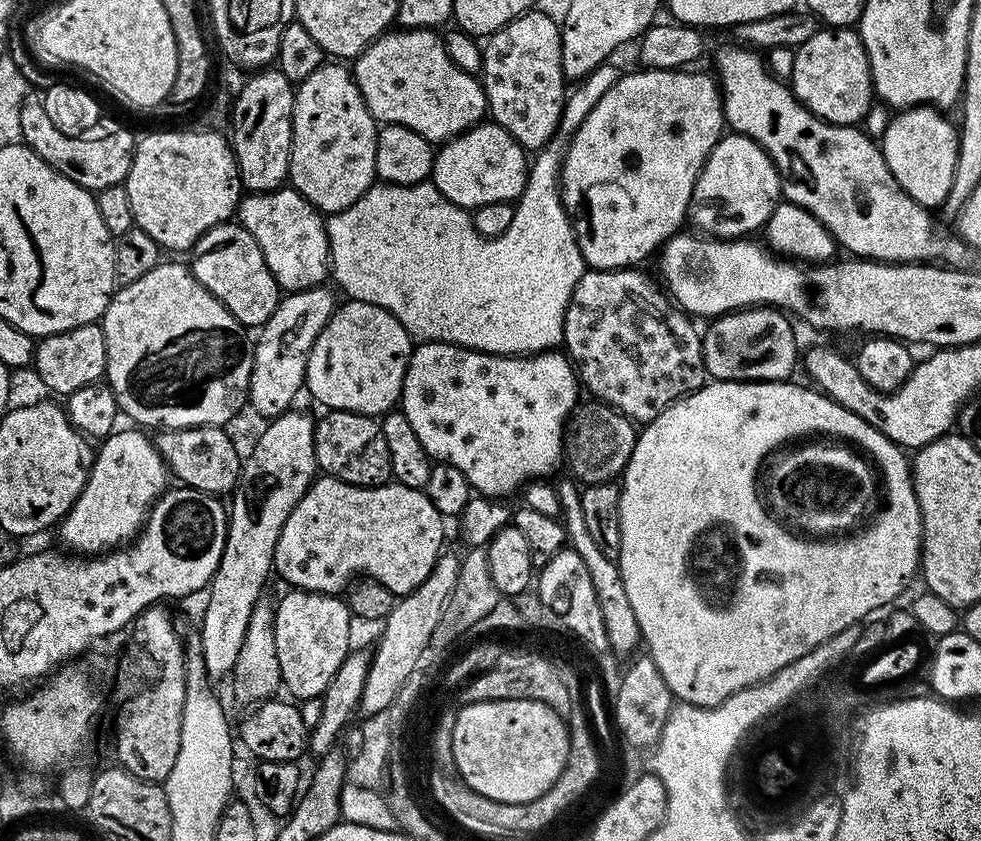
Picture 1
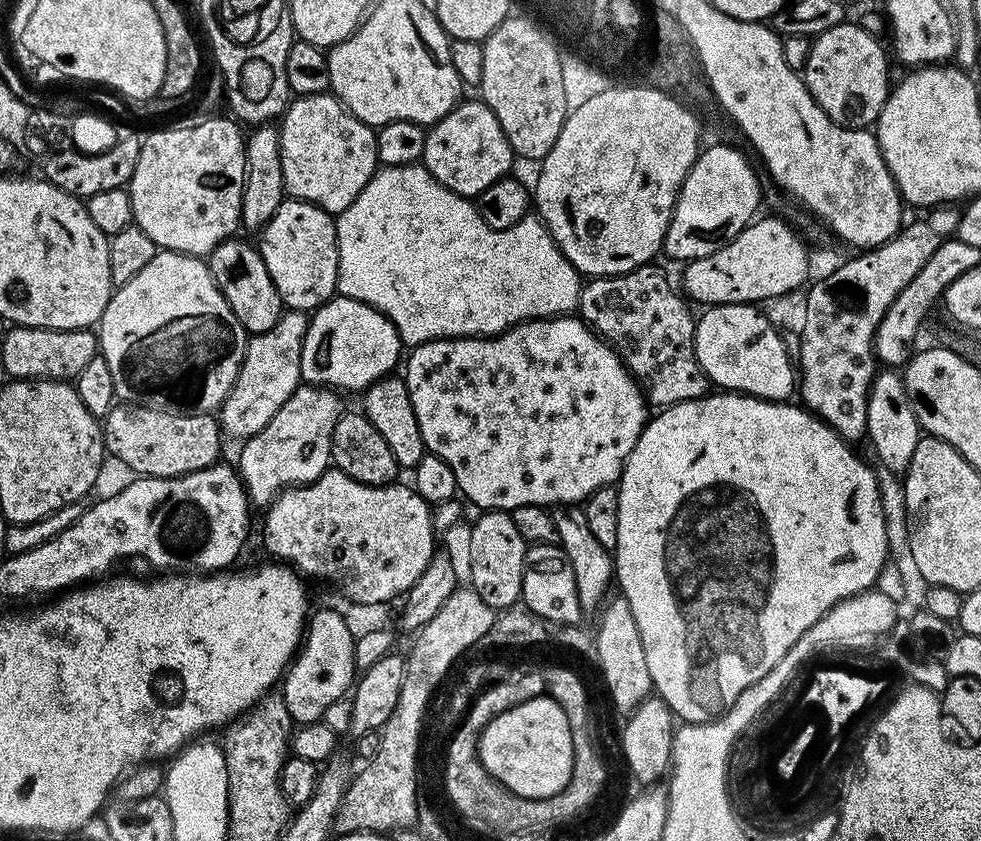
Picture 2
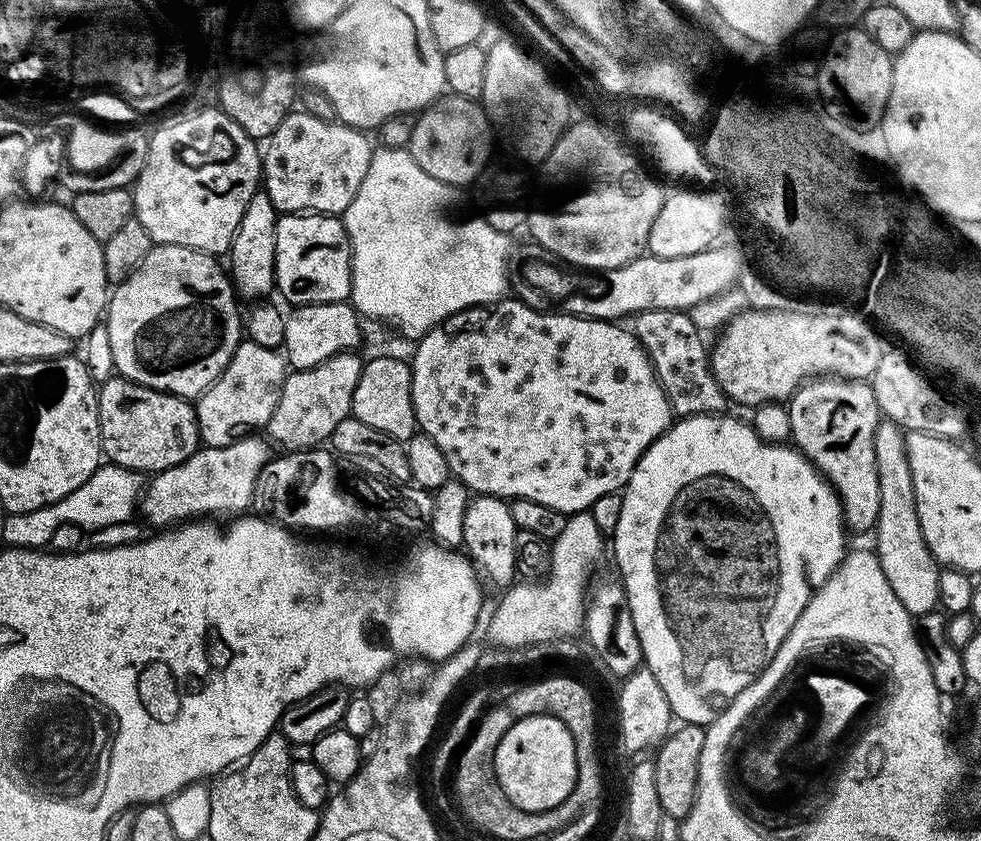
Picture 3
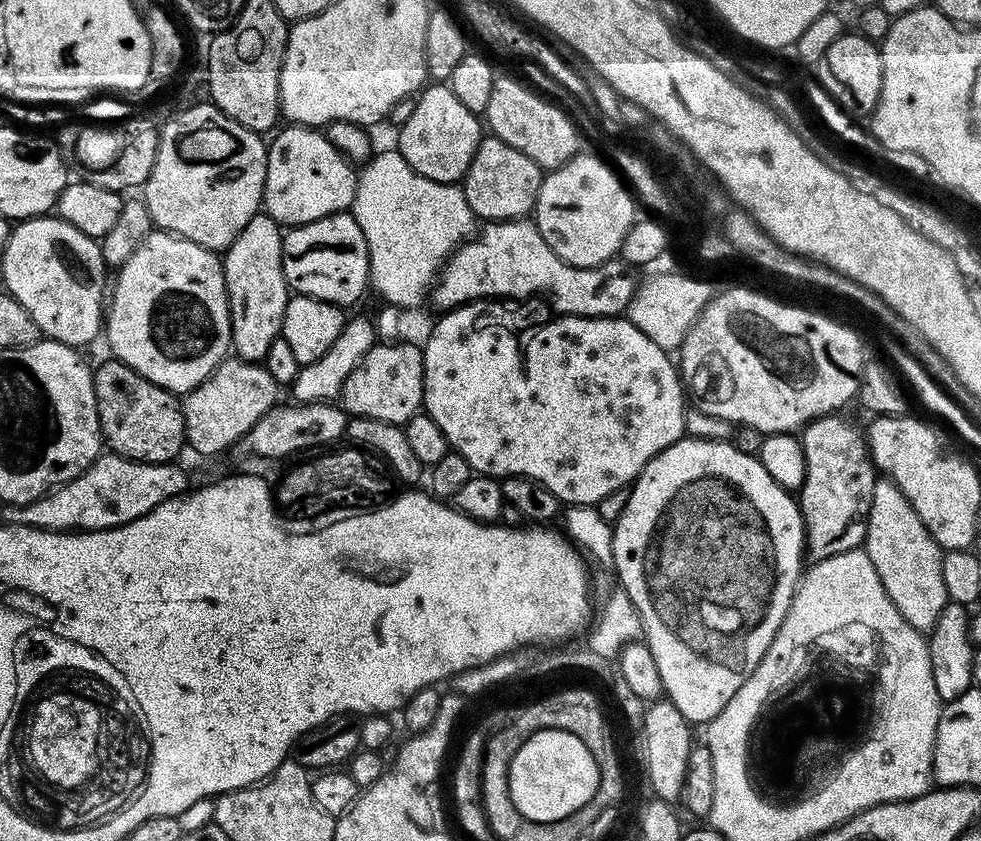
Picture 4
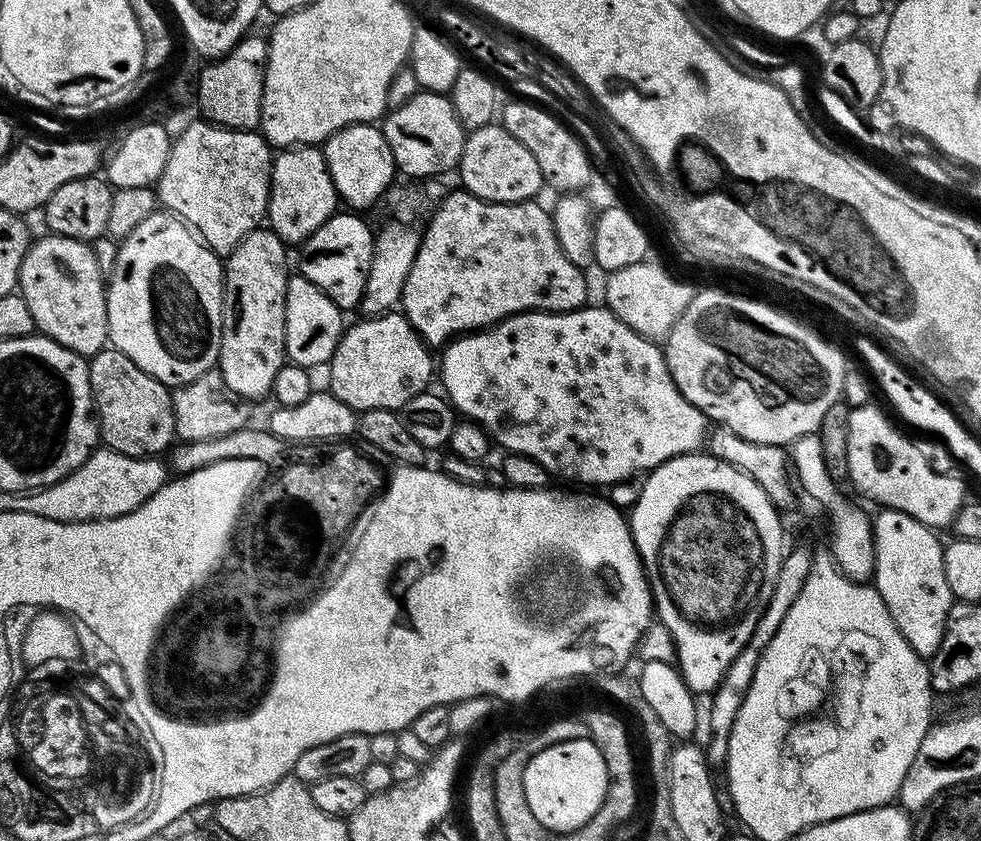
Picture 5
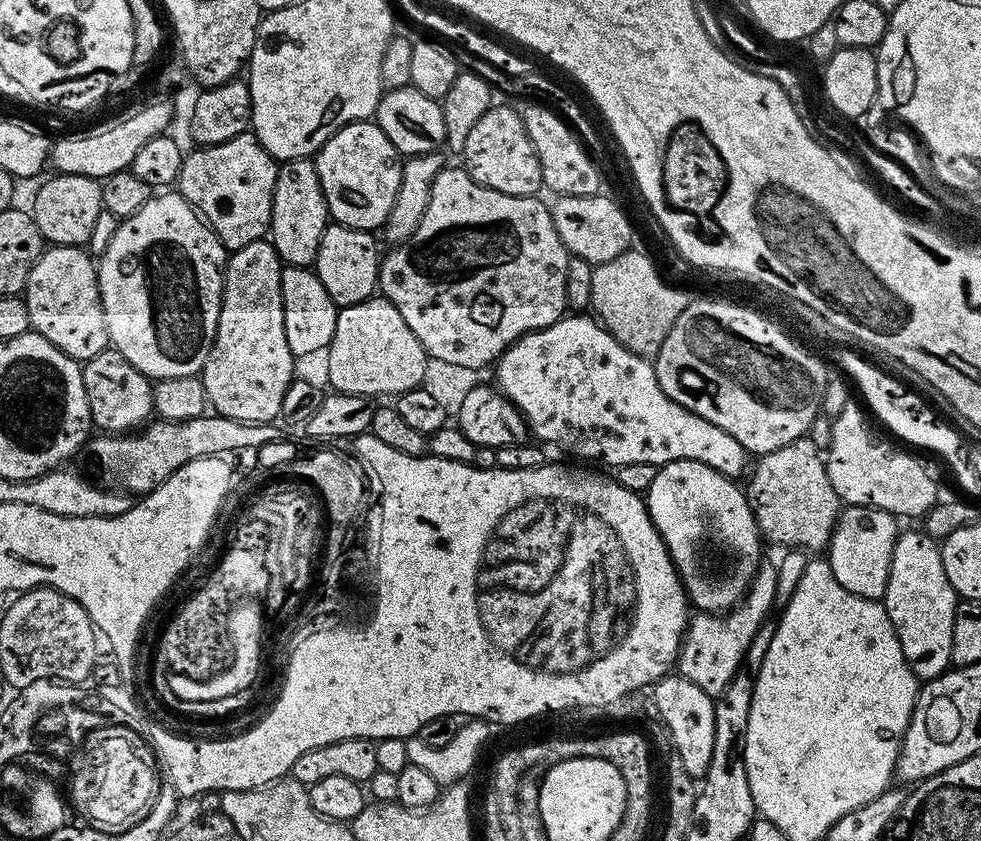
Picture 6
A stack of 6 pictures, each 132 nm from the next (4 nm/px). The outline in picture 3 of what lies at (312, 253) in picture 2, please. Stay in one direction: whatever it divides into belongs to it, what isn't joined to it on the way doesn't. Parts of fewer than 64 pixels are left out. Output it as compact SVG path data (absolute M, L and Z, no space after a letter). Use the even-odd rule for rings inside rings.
M305 212L303 214L284 214L277 219L276 222L276 286L275 291L277 293L281 292L286 299L289 300L289 305L299 306L301 304L339 304L341 302L347 301L352 294L352 251L350 250L350 242L348 241L348 235L344 229L344 221L340 216L325 216L323 212Z

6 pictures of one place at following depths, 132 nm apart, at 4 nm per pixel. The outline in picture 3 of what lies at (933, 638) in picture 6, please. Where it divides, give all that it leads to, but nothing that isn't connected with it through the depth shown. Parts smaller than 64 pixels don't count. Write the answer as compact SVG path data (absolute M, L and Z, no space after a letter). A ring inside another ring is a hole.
M887 418L881 419L874 434L874 462L878 466L878 491L882 493L882 506L878 510L878 522L874 529L874 551L880 560L882 574L886 574L886 582L890 582L898 602L906 606L912 617L919 618L928 612L937 611L940 602L938 574L941 565L930 554L926 538L922 538L905 429Z

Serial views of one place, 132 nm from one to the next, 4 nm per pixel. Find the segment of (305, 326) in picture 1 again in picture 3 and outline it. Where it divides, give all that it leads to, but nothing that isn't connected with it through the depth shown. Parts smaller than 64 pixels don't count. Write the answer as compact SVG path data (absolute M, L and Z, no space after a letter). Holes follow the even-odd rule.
M241 339L226 370L195 401L201 441L209 448L230 446L233 440L263 429L270 422L270 414L274 414L274 406L278 406L285 375L286 360L277 349Z

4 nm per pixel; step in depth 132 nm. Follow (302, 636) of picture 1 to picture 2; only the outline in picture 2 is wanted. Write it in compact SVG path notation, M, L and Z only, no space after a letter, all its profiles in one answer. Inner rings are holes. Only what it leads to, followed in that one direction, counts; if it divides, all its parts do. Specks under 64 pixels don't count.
M324 608L321 612L313 611L306 621L306 631L299 652L288 666L288 671L282 677L282 695L286 702L286 710L290 710L293 721L297 725L314 724L323 721L326 710L333 702L345 699L357 679L356 666L356 636L350 625L344 621L340 612L331 612Z

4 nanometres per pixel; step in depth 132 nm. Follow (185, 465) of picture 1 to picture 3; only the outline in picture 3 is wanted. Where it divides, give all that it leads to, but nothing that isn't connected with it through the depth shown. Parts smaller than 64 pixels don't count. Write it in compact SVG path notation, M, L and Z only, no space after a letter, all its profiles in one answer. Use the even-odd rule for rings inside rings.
M117 374L99 385L96 401L100 450L111 463L141 474L155 474L186 462L201 447L196 409L183 396L159 392Z

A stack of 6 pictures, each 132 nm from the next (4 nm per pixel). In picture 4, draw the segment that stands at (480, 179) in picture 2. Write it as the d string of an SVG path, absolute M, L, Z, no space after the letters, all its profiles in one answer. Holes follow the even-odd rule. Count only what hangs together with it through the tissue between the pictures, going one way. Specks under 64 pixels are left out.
M444 82L429 83L415 97L415 102L414 114L398 128L398 150L402 158L410 162L415 172L434 182L454 184L463 181L474 158L474 150L478 150L482 139L481 117L468 110Z

